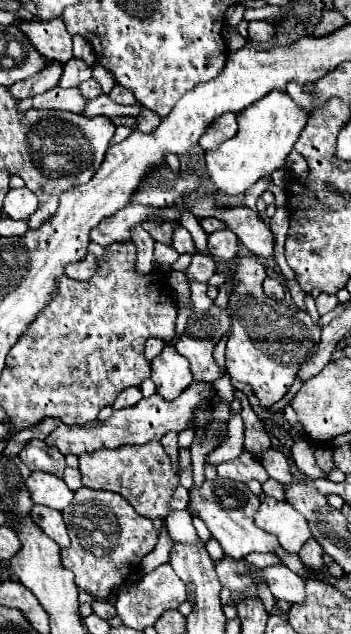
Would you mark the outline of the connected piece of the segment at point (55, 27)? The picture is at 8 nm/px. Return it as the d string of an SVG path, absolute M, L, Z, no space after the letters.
M61 18L51 20L51 22L31 20L31 22L21 22L17 26L27 34L27 38L31 38L33 46L45 58L51 58L53 62L61 62L61 64L73 58L71 34L65 30Z

